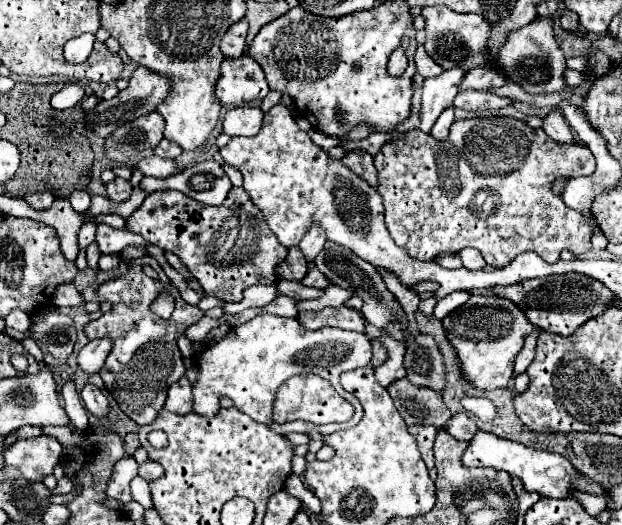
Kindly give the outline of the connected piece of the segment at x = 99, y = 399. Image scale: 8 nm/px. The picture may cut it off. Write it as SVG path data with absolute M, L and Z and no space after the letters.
M86 384L84 390L80 392L80 396L82 396L82 402L90 414L94 414L96 418L108 416L108 400L96 386Z

